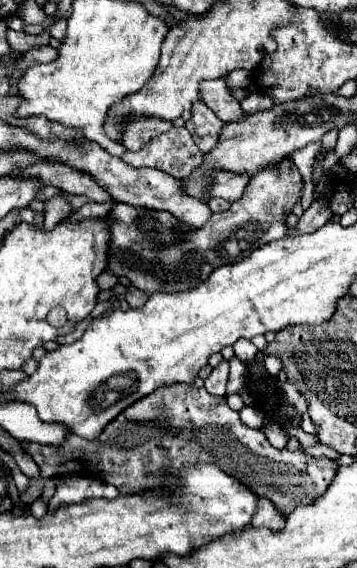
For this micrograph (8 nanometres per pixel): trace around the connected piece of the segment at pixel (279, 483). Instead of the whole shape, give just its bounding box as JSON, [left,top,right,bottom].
[20,384,338,516]

